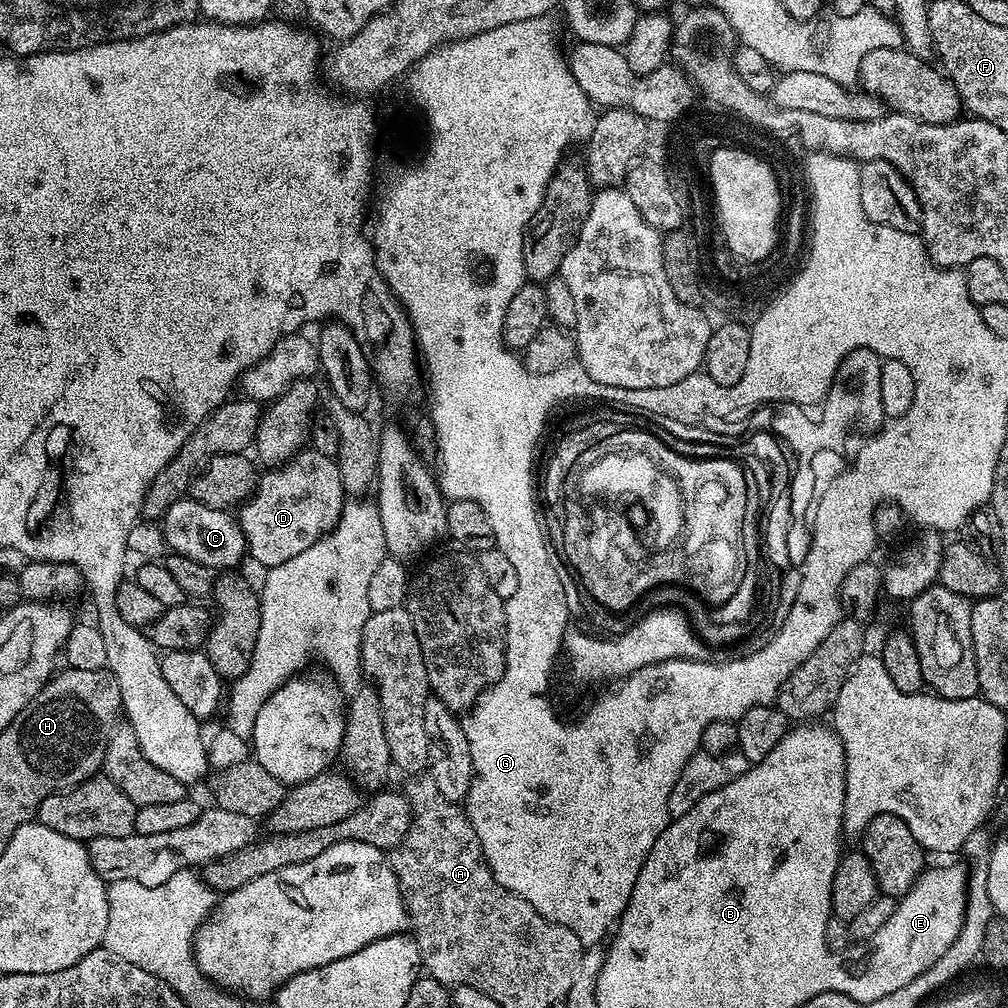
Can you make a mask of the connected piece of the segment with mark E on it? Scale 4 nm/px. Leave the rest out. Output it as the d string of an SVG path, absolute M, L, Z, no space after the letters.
M960 864L931 868L921 872L915 886L899 897L894 914L886 918L882 930L871 938L872 953L860 976L851 977L853 989L868 988L864 992L865 1001L886 998L886 994L894 994L894 990L914 982L960 937L968 910L968 872Z

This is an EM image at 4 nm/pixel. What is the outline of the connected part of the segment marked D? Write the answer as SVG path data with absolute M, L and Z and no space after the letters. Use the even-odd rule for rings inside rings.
M311 446L297 452L288 463L265 472L268 473L259 477L255 492L239 505L238 519L240 529L244 531L247 555L253 556L261 564L261 569L267 570L302 554L302 550L314 546L316 540L335 528L344 513L346 493L335 459Z

